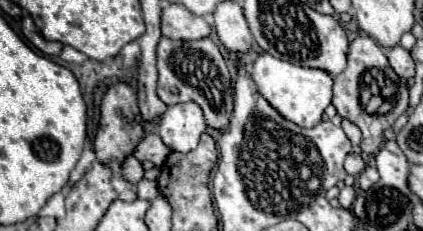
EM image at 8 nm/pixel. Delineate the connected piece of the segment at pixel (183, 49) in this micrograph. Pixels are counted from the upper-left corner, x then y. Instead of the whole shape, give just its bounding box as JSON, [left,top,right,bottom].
[157,38,233,132]

